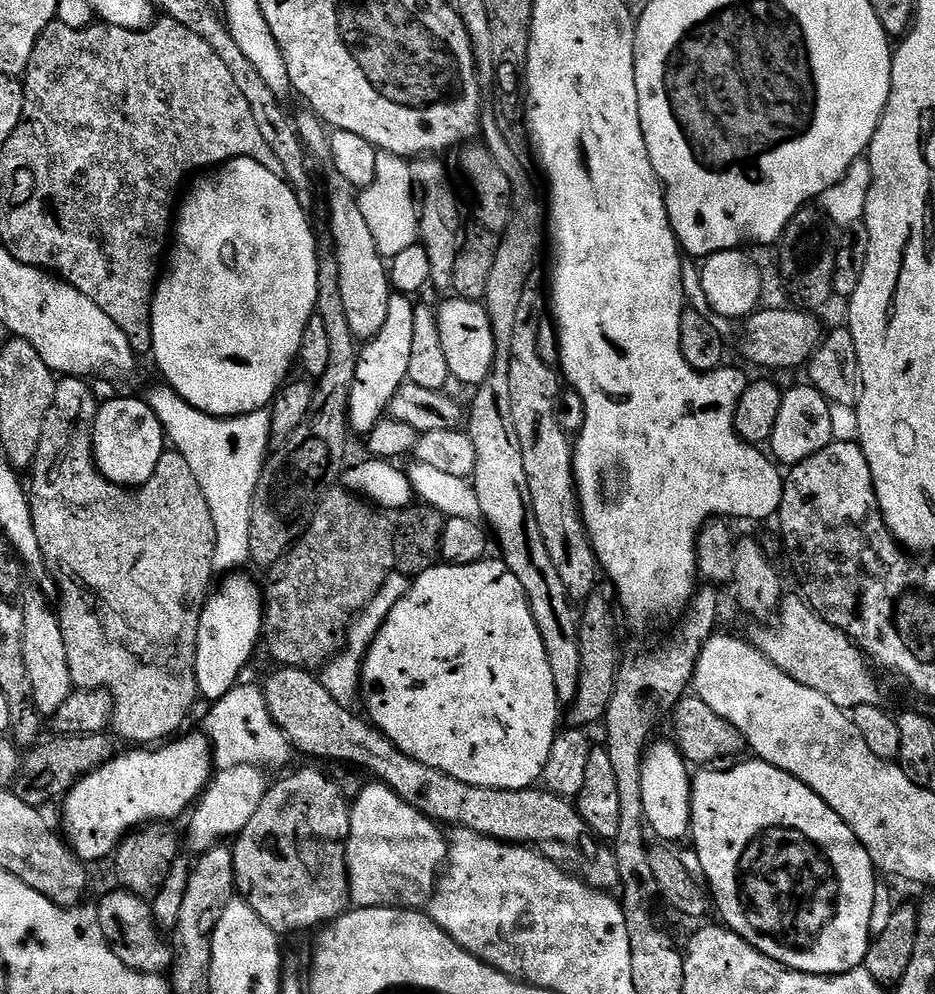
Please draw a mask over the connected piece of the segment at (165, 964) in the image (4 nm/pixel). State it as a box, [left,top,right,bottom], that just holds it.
[96,891,172,976]

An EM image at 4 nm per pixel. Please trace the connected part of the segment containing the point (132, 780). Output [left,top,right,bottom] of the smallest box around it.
[63,731,214,860]

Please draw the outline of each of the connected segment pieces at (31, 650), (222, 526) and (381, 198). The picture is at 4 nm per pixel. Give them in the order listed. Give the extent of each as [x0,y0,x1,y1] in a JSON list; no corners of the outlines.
[[22,591,74,717],[146,386,272,574],[359,151,420,258]]

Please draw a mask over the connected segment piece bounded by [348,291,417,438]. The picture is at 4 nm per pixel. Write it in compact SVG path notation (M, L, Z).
M393 291L390 302L386 302L386 323L378 334L360 348L358 370L354 374L354 386L350 386L348 403L348 427L360 438L367 437L379 420L385 419L388 403L408 380L410 353L414 339L414 314L417 305L413 297Z

